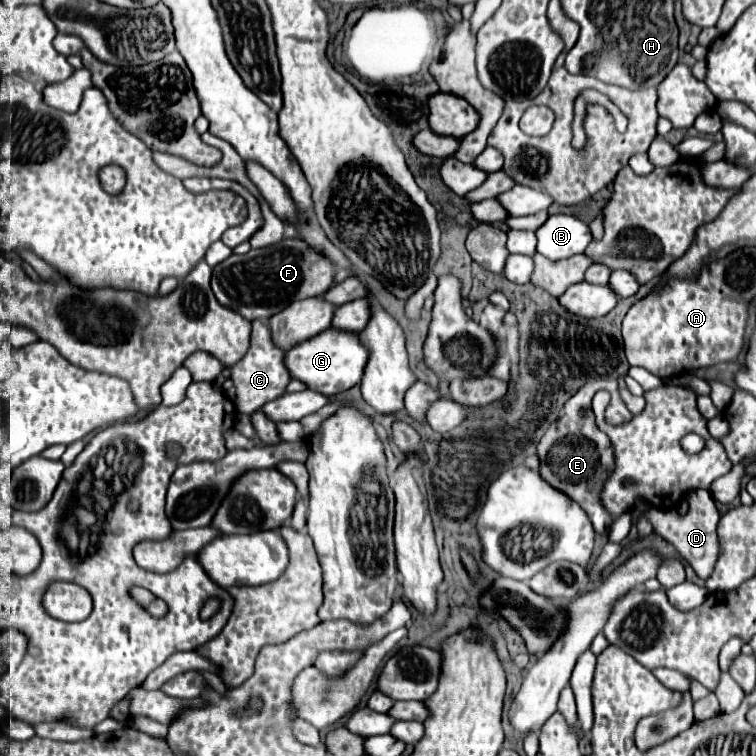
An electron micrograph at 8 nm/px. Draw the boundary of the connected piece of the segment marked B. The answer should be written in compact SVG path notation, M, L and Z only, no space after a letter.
M551 215L537 231L537 253L551 261L583 253L591 241L589 227L573 215Z

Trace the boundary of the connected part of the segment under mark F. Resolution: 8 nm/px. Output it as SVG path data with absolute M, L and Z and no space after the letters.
M287 237L265 249L251 249L247 255L231 255L213 267L211 289L221 305L237 311L247 321L269 319L293 301L319 297L333 285L335 267L323 255L311 251L299 237Z

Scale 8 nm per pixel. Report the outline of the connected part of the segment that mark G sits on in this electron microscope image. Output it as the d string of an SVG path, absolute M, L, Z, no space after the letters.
M329 329L289 349L285 353L285 367L289 367L289 373L293 375L293 379L299 379L301 383L305 383L307 389L313 389L325 397L331 397L351 389L361 381L367 357L369 357L369 351L361 345L357 333Z

